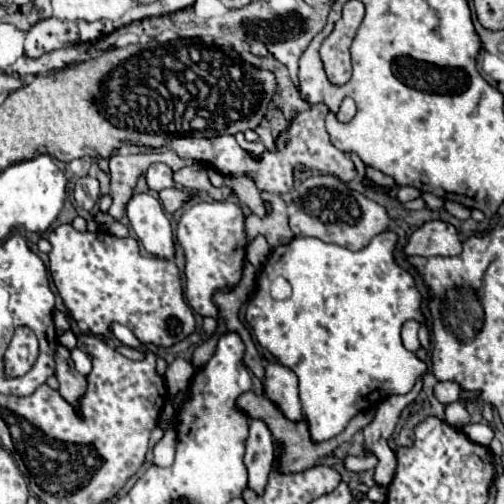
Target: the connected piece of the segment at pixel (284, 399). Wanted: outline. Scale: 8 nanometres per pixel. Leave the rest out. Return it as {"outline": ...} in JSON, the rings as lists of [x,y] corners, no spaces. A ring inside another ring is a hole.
{"outline":[[[280,363],[266,365],[264,395],[270,401],[274,401],[288,419],[298,421],[302,417],[298,381],[296,381],[296,375],[292,373],[292,369],[288,369],[286,365],[280,365]]]}

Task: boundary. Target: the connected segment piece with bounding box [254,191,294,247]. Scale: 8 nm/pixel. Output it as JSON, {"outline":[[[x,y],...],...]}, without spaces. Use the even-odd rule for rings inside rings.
{"outline":[[[266,191],[262,193],[262,199],[268,199],[272,203],[272,213],[262,217],[262,219],[254,217],[254,237],[264,235],[270,247],[278,247],[278,245],[288,243],[294,237],[294,233],[288,227],[288,207],[286,207],[286,203],[282,201],[280,195],[266,193]]]}

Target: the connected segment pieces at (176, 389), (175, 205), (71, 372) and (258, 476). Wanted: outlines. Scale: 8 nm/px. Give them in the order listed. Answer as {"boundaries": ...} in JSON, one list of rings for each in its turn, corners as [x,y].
{"boundaries":[[[[176,357],[174,363],[170,363],[166,373],[164,373],[168,394],[176,395],[186,390],[191,381],[190,378],[193,377],[195,372],[196,367],[190,361],[186,361],[182,357]]],[[[164,189],[160,193],[160,201],[164,203],[164,209],[168,213],[176,213],[178,209],[182,209],[190,199],[194,197],[194,193],[186,193],[180,189]]],[[[58,347],[56,351],[58,355],[58,367],[56,367],[56,377],[58,377],[58,383],[60,383],[60,395],[72,403],[72,405],[78,405],[78,399],[86,393],[86,379],[84,375],[80,375],[76,369],[74,369],[74,363],[70,359],[70,351],[66,347]]],[[[250,419],[244,465],[248,467],[248,487],[254,489],[258,495],[264,493],[272,461],[274,461],[274,441],[268,425],[264,425],[264,421],[260,419]]]]}

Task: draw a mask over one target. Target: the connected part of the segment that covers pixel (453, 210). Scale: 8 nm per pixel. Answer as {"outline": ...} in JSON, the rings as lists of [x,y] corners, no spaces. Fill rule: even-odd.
{"outline":[[[445,201],[444,208],[459,220],[466,220],[471,217],[471,210],[469,208],[454,201]]]}

